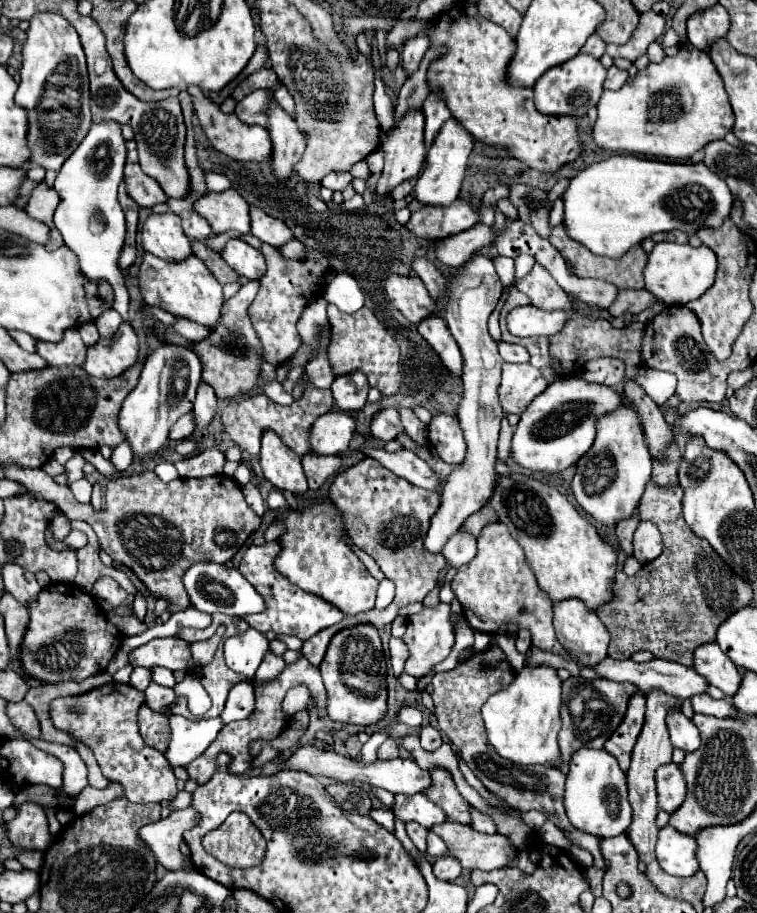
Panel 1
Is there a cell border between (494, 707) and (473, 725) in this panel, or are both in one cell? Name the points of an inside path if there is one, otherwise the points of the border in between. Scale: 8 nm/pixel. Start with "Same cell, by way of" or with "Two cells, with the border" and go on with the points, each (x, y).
Two cells, with the border (516, 674), (514, 681), (512, 681), (509, 687), (494, 693), (481, 708), (482, 719), (487, 729), (490, 745), (504, 759), (514, 763)

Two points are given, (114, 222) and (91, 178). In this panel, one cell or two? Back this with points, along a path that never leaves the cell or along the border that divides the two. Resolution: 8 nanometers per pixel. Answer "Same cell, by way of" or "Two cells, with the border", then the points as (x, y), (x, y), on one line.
Same cell, by way of (101, 199)

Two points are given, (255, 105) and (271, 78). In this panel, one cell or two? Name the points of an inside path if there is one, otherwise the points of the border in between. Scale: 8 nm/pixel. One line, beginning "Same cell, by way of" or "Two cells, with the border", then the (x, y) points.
Two cells, with the border (237, 102), (240, 102), (244, 97), (246, 97), (246, 95), (249, 95), (250, 93), (257, 91), (258, 89), (269, 89), (272, 91)

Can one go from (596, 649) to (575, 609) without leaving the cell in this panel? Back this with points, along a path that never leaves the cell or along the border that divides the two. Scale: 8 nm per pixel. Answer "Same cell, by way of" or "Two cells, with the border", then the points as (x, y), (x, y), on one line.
Same cell, by way of (584, 629)

